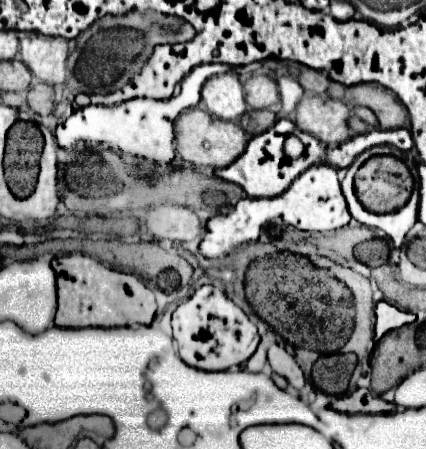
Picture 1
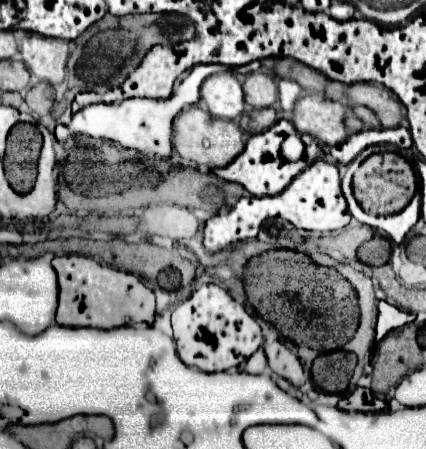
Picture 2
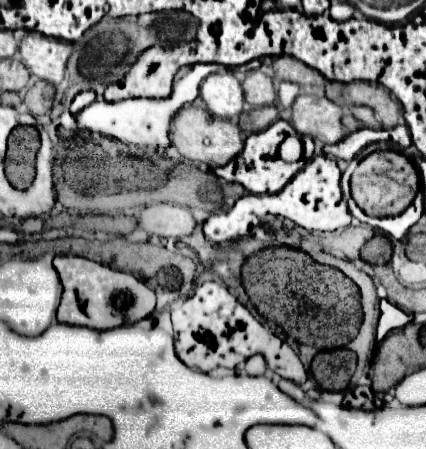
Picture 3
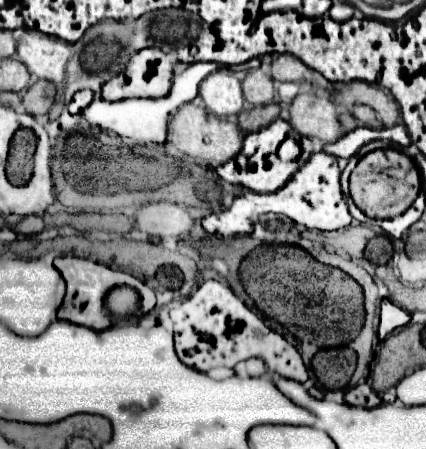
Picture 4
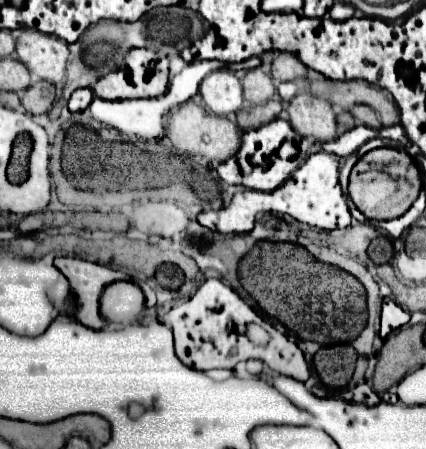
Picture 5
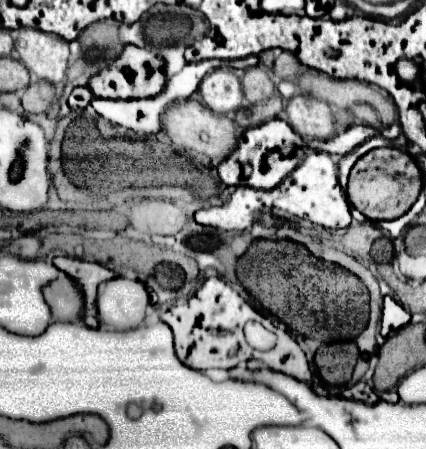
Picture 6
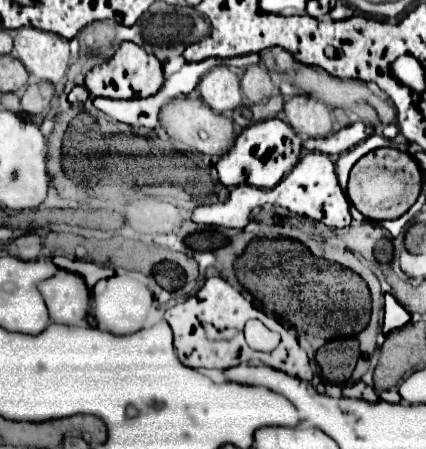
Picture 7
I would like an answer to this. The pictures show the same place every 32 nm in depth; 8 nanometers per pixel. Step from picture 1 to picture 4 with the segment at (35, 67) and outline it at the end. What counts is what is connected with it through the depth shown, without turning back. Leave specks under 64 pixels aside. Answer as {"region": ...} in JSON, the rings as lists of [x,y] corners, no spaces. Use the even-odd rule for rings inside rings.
{"region":[[[24,30],[16,44],[16,54],[30,74],[58,84],[64,80],[66,62],[72,52],[70,44],[60,38],[42,34],[38,30]]]}

